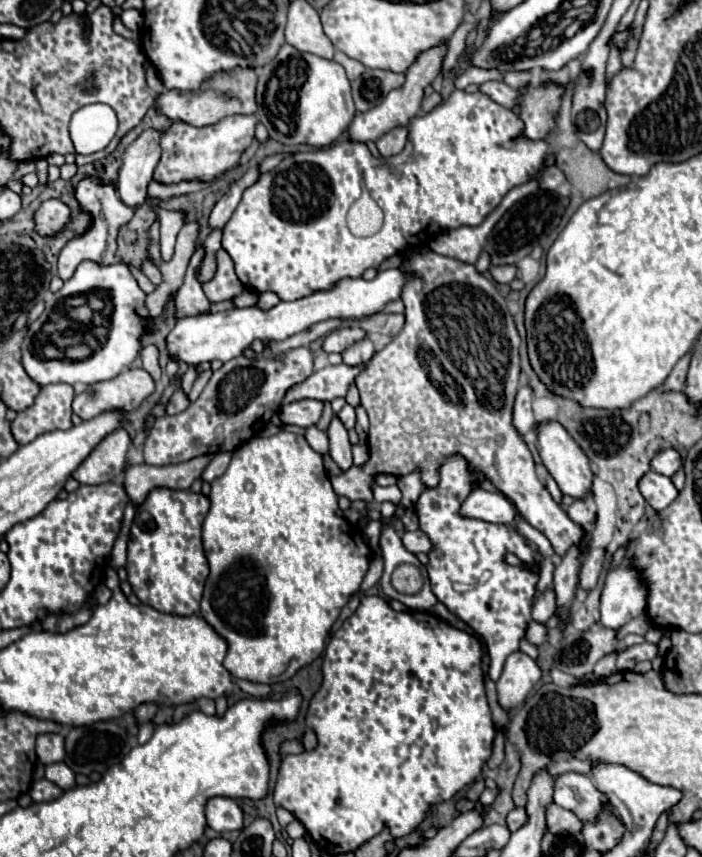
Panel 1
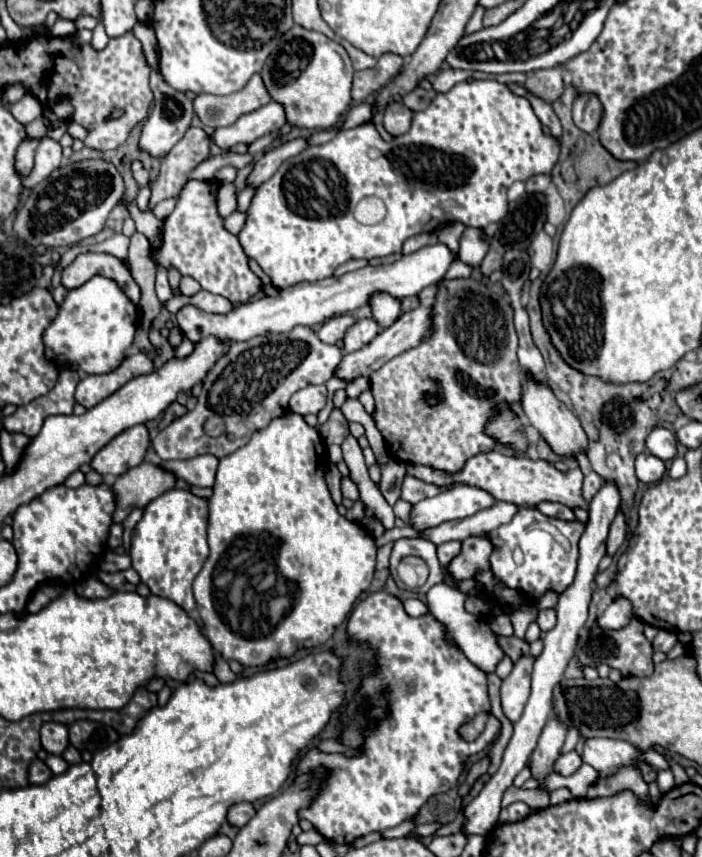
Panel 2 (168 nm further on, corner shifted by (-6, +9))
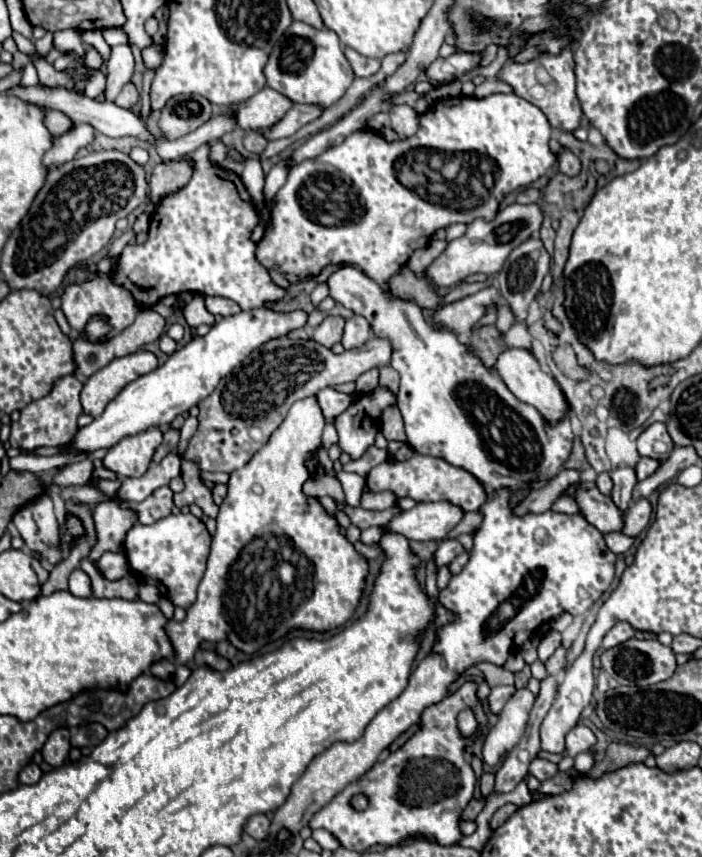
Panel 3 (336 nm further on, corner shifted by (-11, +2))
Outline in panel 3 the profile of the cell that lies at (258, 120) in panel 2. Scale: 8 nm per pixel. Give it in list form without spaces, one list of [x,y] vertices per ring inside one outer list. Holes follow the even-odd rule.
[[[295,104],[295,106],[285,114],[285,118],[283,118],[279,124],[275,124],[275,126],[263,130],[263,132],[265,132],[265,136],[269,136],[269,140],[277,140],[277,138],[291,136],[291,134],[295,134],[301,126],[305,126],[305,124],[317,120],[317,118],[323,114],[323,110],[325,110],[325,108],[319,106],[319,104]]]

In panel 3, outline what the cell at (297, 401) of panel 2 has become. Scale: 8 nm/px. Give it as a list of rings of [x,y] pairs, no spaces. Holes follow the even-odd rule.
[[[323,388],[317,394],[319,406],[323,410],[323,416],[327,422],[333,420],[333,416],[337,416],[337,412],[343,412],[345,408],[349,408],[349,404],[355,400],[355,394],[343,394],[335,388]]]

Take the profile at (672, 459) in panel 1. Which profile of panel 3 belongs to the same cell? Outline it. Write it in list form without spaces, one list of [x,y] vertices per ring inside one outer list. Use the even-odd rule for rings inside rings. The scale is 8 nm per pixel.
[[[653,422],[637,438],[637,452],[641,456],[649,456],[663,462],[669,458],[671,450],[673,450],[673,440],[669,440],[669,434],[663,422]]]

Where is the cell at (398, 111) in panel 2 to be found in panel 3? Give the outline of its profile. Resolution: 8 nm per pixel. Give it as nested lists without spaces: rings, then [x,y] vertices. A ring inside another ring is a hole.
[[[395,104],[389,110],[389,118],[391,118],[391,128],[401,136],[401,138],[409,138],[417,132],[417,112],[407,106],[407,104]]]

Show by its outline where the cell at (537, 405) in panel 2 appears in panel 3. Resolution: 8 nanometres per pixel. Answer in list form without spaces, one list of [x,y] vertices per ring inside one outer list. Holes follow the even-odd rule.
[[[507,348],[497,356],[495,368],[499,372],[499,376],[503,378],[503,382],[507,384],[507,388],[525,404],[535,406],[541,416],[545,416],[545,420],[559,420],[561,416],[565,416],[569,404],[565,400],[565,394],[561,392],[559,384],[555,382],[555,378],[551,374],[547,374],[541,364],[537,362],[537,358],[521,348]]]

